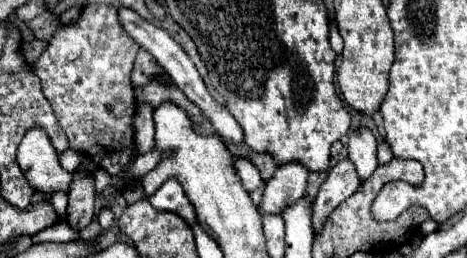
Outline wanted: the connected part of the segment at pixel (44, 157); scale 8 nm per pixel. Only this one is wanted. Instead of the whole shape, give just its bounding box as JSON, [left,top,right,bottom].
[18,130,74,196]

